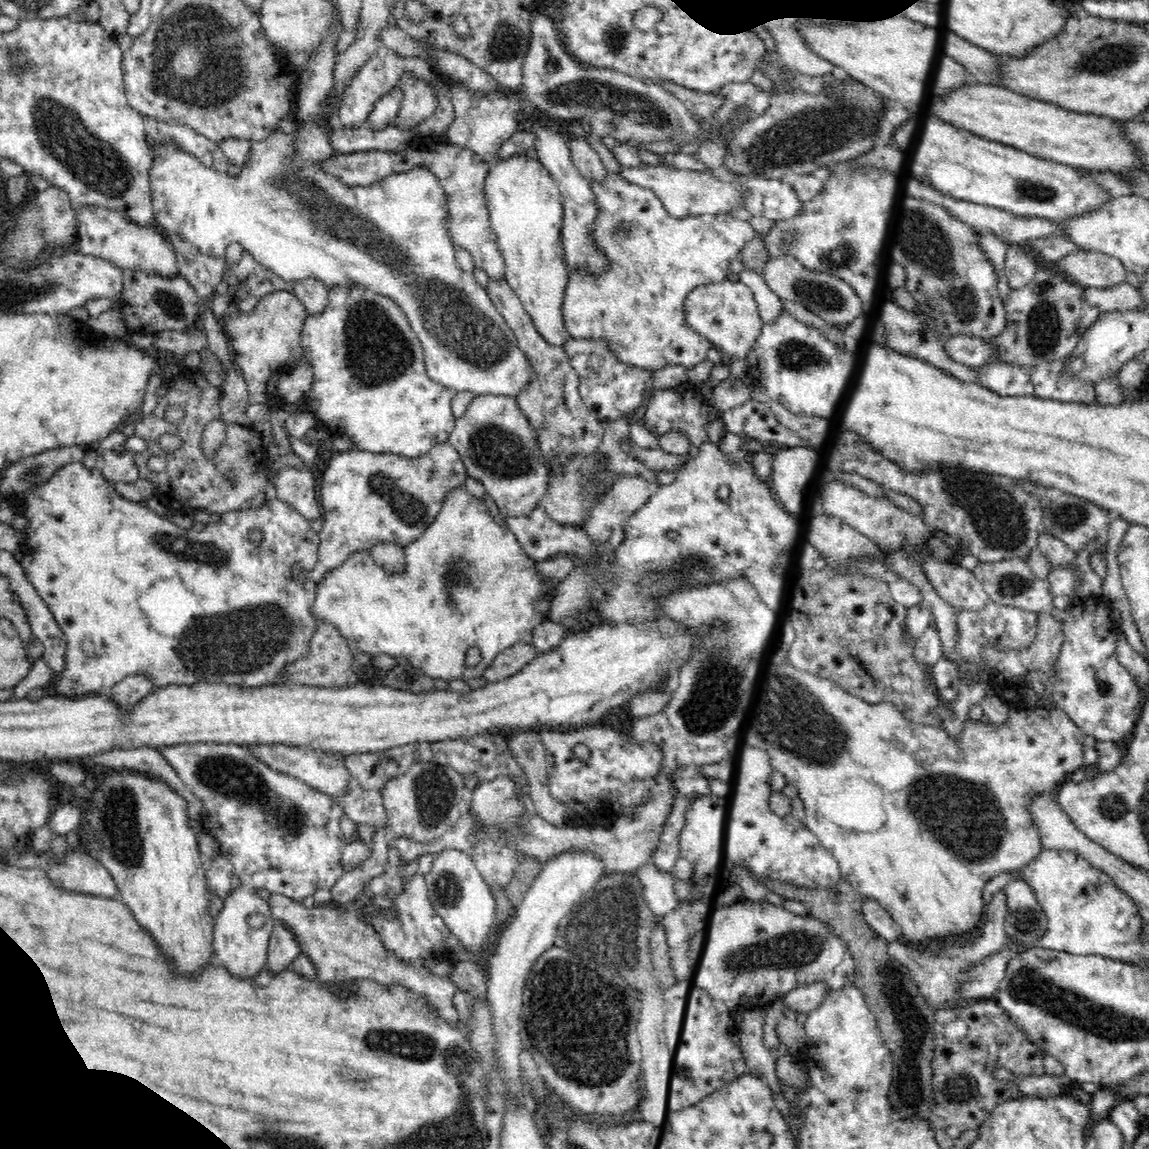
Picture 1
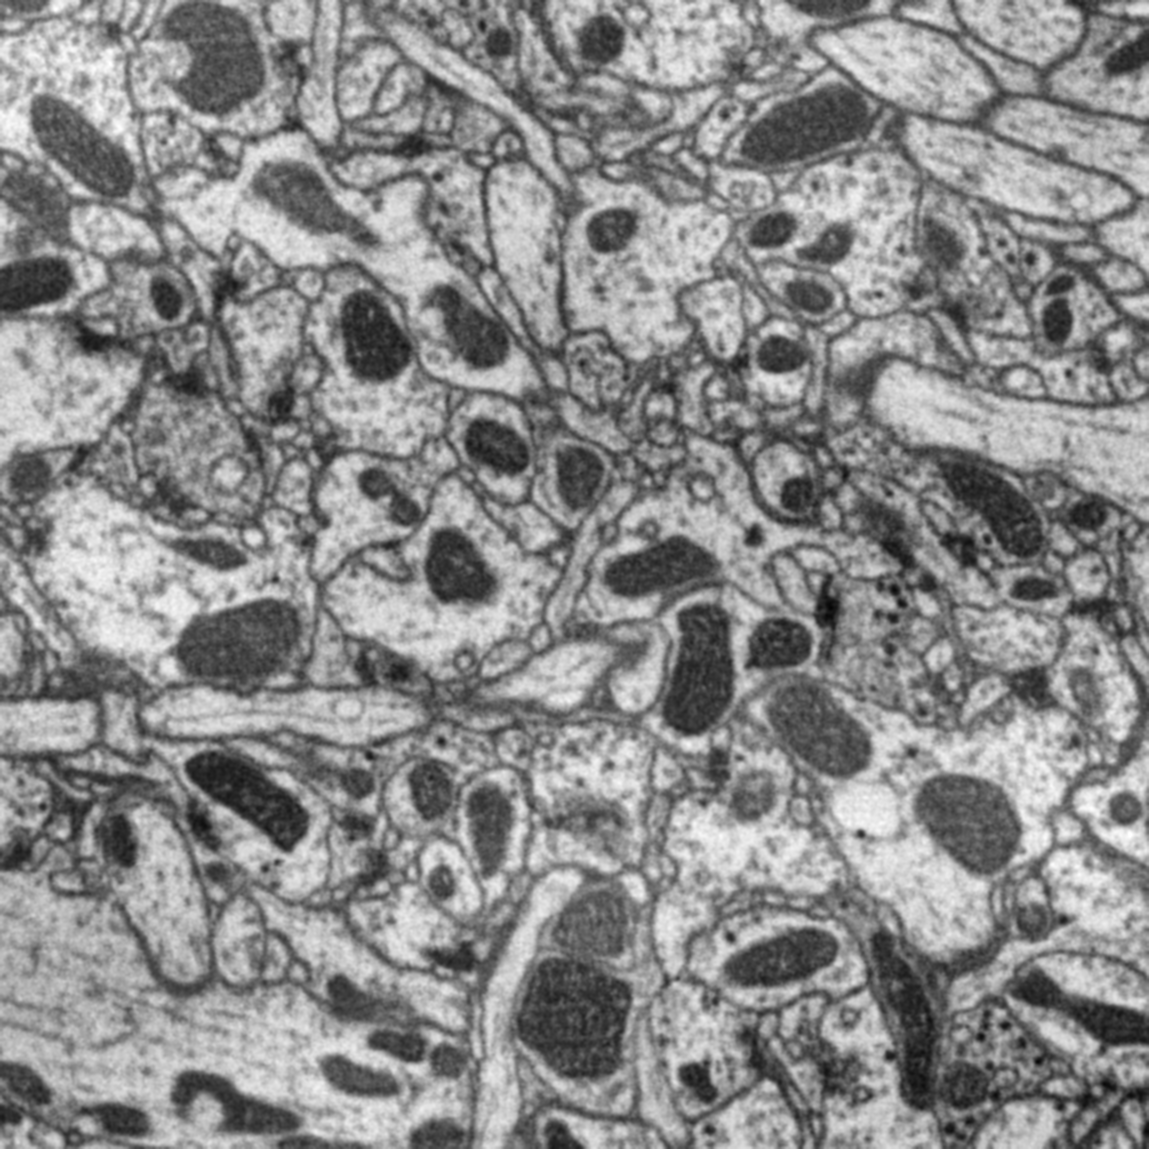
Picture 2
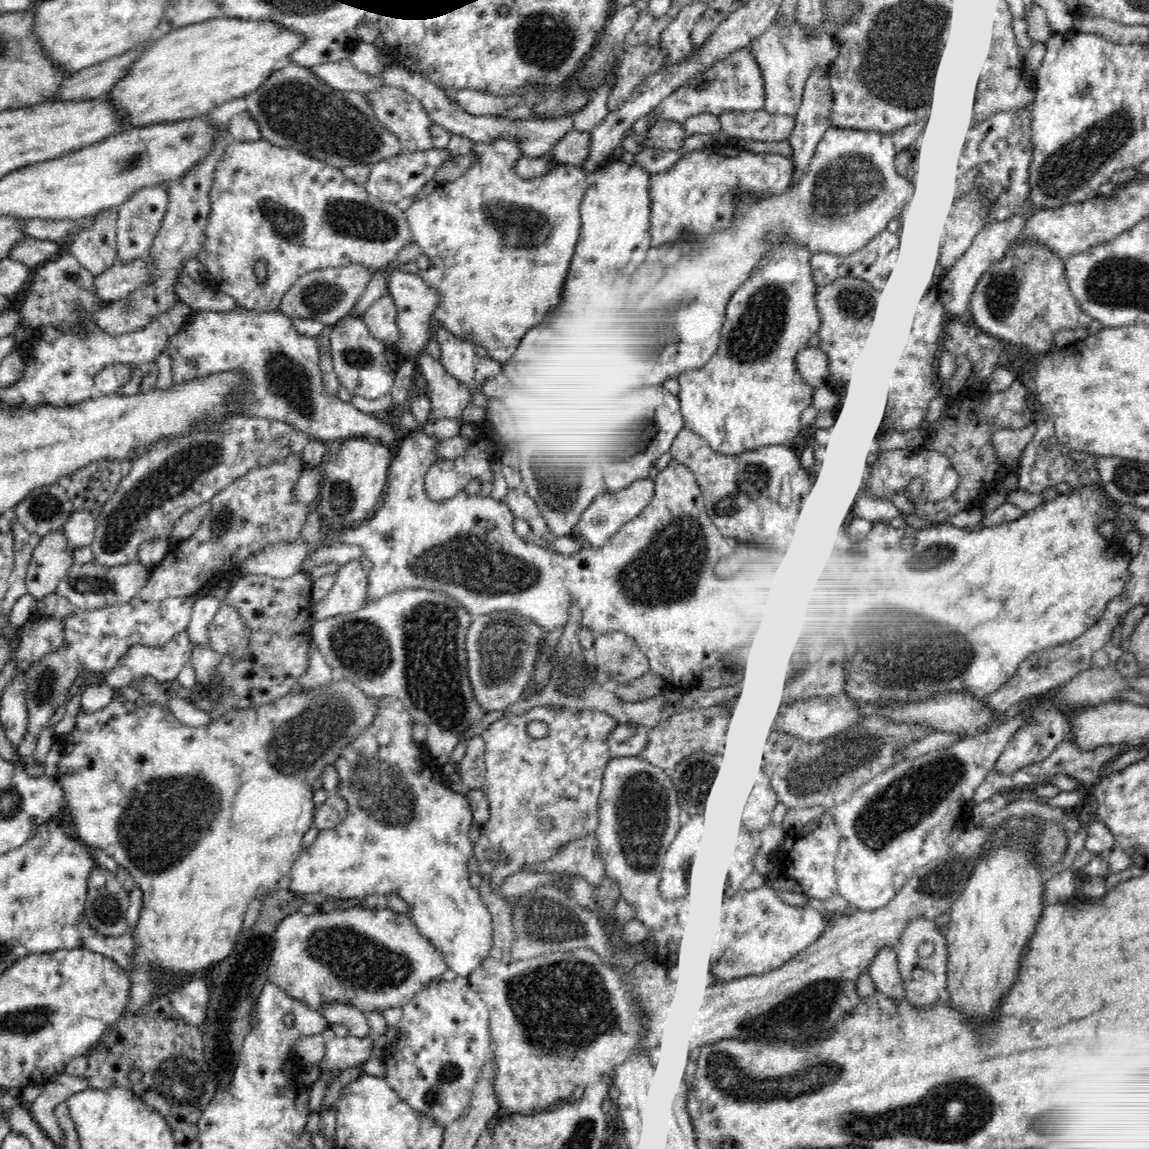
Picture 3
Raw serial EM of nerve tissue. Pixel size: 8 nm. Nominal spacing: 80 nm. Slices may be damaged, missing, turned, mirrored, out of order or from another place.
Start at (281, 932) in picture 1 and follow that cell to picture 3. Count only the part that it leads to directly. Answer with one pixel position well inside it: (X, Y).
(884, 971)

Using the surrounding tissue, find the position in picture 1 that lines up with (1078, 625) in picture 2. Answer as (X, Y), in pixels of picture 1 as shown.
(1068, 622)

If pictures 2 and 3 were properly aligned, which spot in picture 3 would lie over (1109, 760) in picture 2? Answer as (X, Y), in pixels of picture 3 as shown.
(27, 757)

